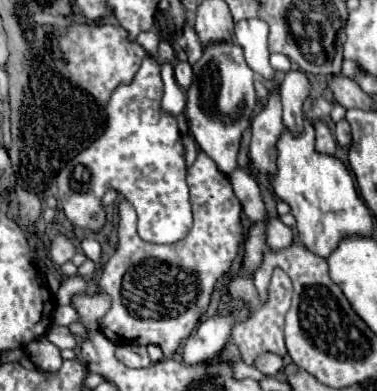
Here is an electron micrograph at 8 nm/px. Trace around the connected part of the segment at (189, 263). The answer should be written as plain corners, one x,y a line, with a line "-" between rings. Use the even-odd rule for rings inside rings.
205,152
197,154
195,164
187,170
187,184
191,190
191,206
195,224
187,238
175,242
171,246
159,246
151,242
143,242
137,234
137,214
131,202
119,202
119,248
103,266
103,274
97,282
97,292
105,292
111,298
111,308
99,320
99,330
115,344
121,342
135,342
135,344
155,344
163,350
165,358
171,358
179,344
193,332
199,324
201,314
205,314
209,306
209,298
213,294
215,282
231,268
239,252
239,244
243,242
243,228
241,228
241,202
231,190
229,178
219,172
219,168
205,156

